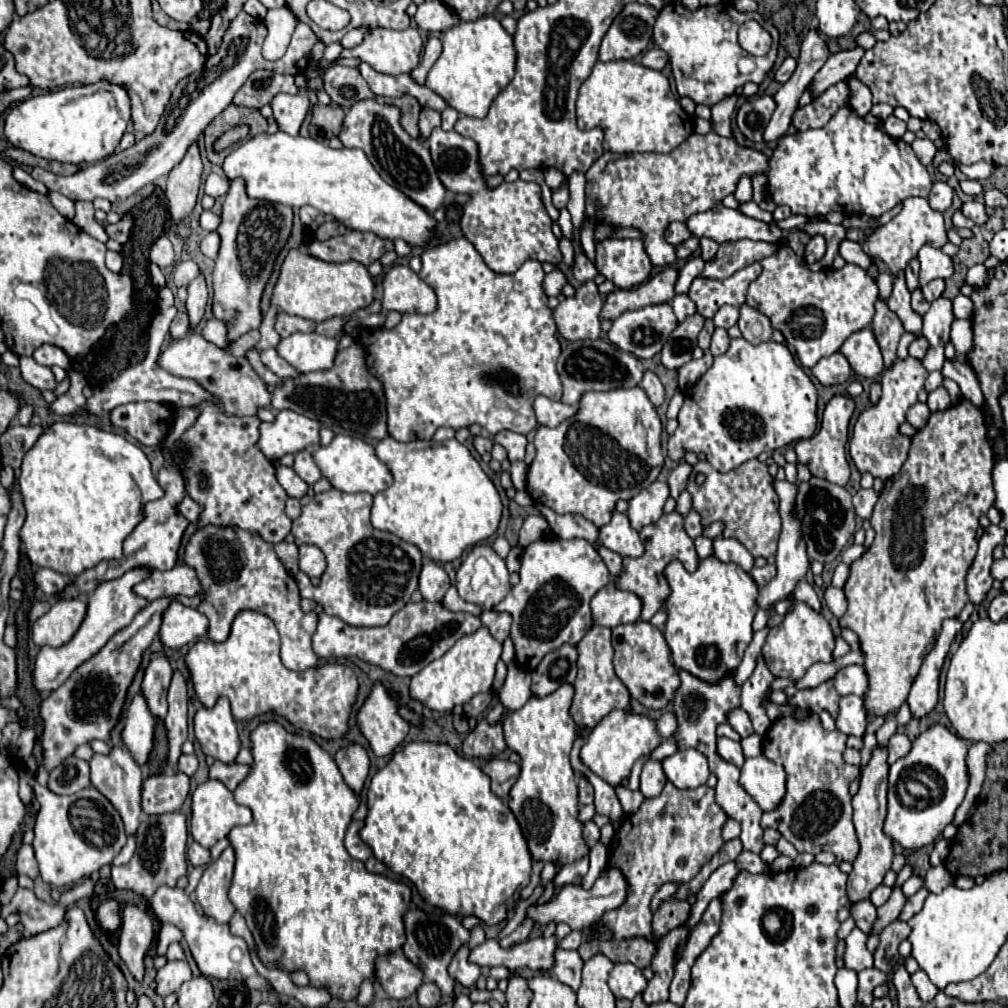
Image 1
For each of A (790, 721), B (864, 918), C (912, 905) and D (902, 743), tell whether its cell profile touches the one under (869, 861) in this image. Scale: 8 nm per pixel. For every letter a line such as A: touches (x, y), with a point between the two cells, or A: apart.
A: touches (854, 829)
B: touches (859, 900)
C: apart
D: touches (886, 757)

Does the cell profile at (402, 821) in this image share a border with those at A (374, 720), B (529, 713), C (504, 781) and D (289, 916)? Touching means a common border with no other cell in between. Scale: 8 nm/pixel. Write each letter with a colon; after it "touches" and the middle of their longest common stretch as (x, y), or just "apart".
A: touches (397, 748)
B: touches (520, 829)
C: touches (490, 784)
D: touches (400, 878)

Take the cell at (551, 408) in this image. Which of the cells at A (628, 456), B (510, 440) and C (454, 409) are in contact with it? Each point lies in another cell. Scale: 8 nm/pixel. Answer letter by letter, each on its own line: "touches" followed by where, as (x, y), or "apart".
A: touches (560, 422)
B: apart
C: touches (533, 407)

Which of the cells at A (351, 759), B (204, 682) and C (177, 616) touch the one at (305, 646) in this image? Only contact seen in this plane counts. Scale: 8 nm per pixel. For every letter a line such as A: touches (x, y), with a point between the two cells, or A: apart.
A: apart
B: touches (277, 632)
C: touches (206, 618)

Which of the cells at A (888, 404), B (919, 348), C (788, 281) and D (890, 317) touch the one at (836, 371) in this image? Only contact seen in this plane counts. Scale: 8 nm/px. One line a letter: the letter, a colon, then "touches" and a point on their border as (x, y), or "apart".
A: apart
B: apart
C: touches (823, 356)
D: apart

